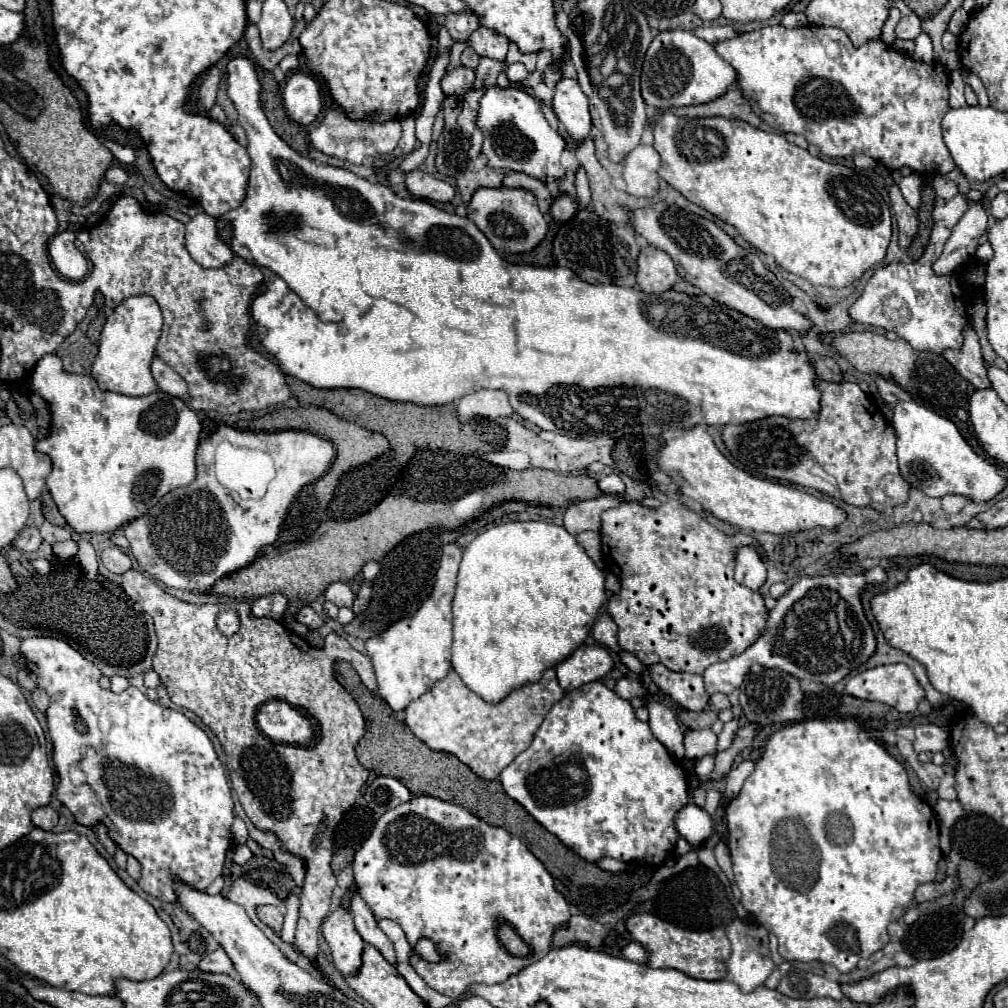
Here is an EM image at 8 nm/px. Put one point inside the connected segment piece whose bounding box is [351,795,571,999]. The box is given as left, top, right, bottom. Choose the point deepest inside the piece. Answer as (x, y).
(444, 875)

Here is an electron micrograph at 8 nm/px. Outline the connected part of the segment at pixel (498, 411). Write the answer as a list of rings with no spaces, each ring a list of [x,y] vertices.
[[[481,389],[481,391],[469,393],[463,399],[459,399],[457,415],[459,415],[459,421],[469,421],[473,417],[497,419],[497,417],[513,415],[513,409],[509,405],[505,391]]]

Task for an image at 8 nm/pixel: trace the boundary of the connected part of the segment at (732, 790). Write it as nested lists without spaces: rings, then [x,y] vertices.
[[[741,761],[735,769],[729,771],[729,775],[727,775],[727,787],[725,787],[725,797],[727,799],[735,799],[737,797],[737,793],[741,791],[745,779],[753,773],[753,769],[755,769],[753,761]]]

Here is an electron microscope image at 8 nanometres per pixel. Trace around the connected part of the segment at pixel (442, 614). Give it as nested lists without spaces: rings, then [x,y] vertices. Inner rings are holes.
[[[445,543],[441,551],[433,589],[415,615],[391,623],[381,635],[365,641],[365,649],[377,677],[377,693],[395,713],[405,711],[411,701],[433,689],[433,685],[451,669],[451,601],[463,549],[457,543]]]

